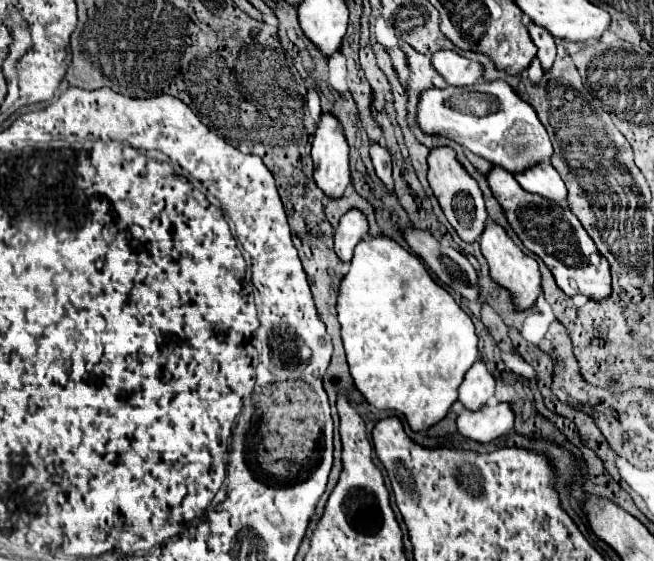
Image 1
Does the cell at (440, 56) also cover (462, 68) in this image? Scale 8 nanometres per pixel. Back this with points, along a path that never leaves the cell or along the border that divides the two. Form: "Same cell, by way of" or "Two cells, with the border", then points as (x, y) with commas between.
Same cell, by way of (450, 63)

